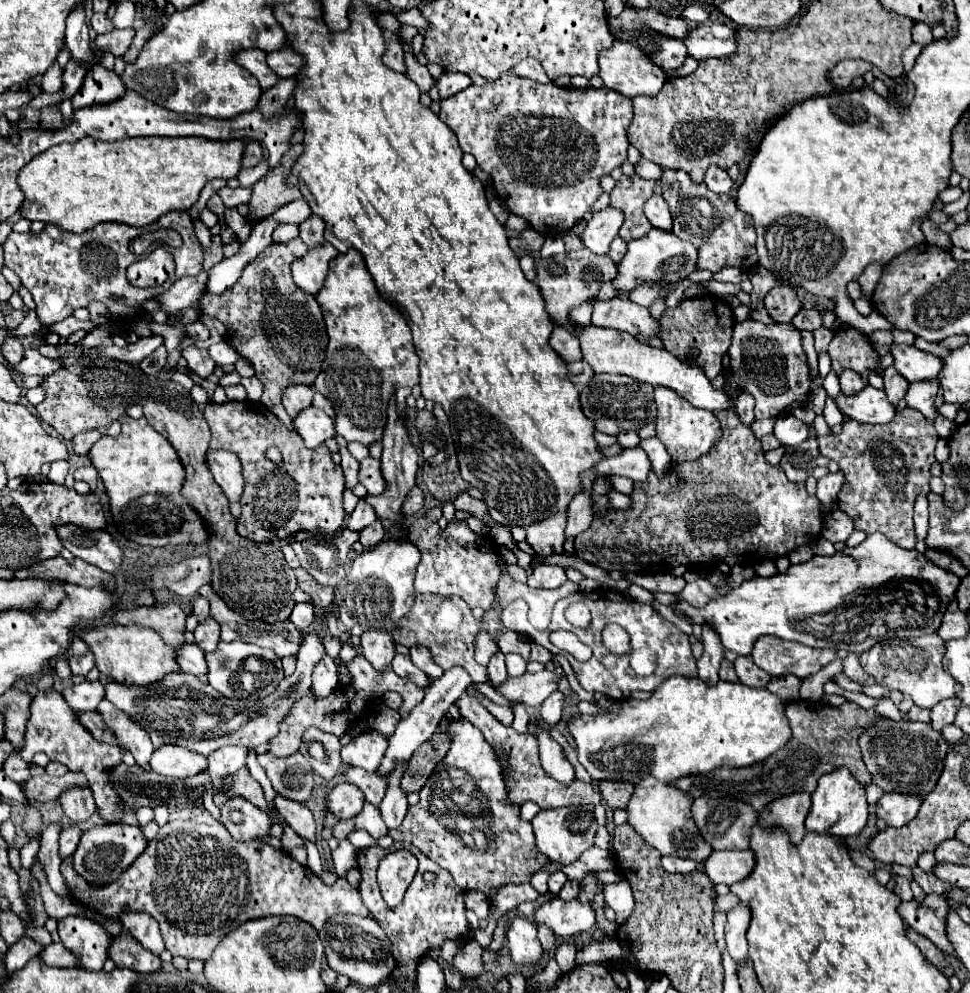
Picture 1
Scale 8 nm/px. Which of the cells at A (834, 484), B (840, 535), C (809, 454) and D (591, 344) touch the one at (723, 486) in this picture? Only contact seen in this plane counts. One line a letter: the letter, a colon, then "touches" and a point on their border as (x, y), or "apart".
A: touches (818, 500)
B: touches (822, 528)
C: touches (787, 476)
D: touches (724, 409)

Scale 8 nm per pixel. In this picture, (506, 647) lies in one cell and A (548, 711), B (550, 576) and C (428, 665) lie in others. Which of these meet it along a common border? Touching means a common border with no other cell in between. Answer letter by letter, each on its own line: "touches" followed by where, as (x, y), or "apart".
A: apart
B: apart
C: apart

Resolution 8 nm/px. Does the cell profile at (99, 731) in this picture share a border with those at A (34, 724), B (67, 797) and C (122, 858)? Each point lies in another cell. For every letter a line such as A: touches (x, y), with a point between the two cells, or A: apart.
A: touches (91, 733)
B: apart
C: apart

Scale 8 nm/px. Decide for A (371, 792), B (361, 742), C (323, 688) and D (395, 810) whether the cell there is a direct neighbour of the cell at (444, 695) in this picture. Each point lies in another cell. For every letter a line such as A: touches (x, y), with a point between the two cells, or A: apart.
A: touches (379, 776)
B: touches (383, 755)
C: apart
D: touches (394, 767)

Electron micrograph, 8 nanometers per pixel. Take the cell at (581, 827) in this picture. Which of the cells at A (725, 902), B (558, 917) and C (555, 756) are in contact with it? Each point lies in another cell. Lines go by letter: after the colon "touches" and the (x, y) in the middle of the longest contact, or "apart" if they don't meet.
A: apart
B: apart
C: apart

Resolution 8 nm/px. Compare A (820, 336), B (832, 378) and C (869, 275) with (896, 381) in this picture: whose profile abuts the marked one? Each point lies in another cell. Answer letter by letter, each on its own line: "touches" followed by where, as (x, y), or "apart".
A: apart
B: apart
C: apart

